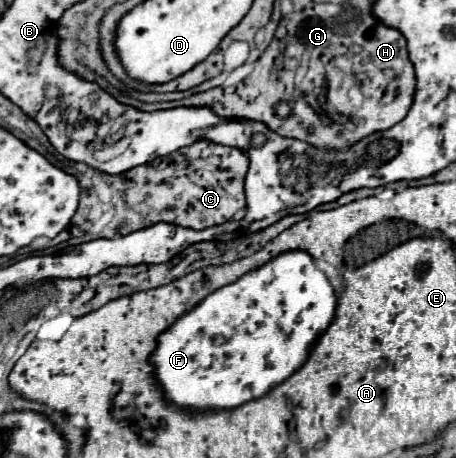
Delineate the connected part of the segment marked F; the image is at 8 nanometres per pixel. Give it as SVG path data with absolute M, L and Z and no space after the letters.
M296 249L280 253L266 265L242 275L236 283L210 293L192 311L178 317L158 335L158 345L150 357L156 383L168 403L186 409L188 413L234 409L252 399L260 399L308 361L310 349L334 319L336 303L338 297L332 283L306 251Z

